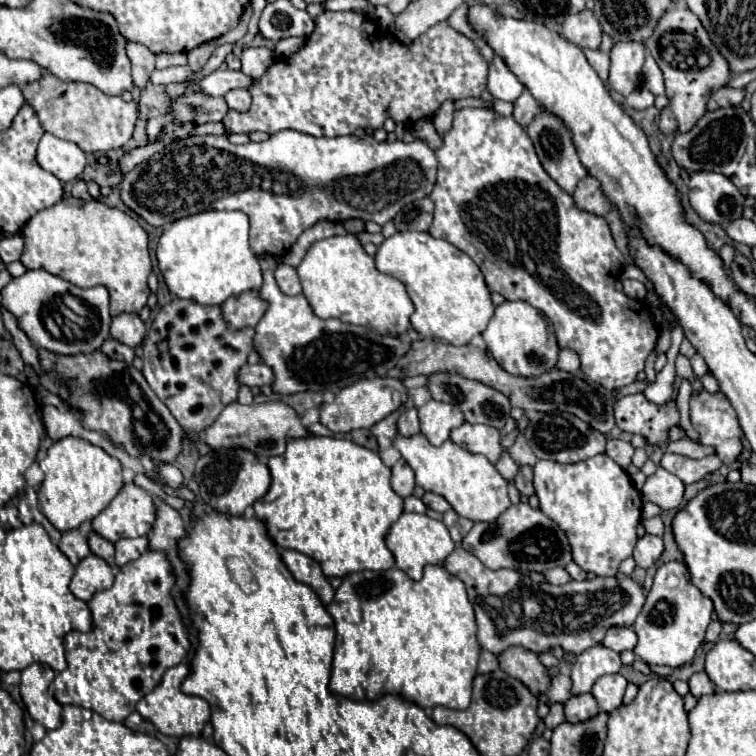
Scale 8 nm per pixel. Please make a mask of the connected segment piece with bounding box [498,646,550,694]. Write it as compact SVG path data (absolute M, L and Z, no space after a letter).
M510 646L498 656L498 662L506 674L512 674L516 680L524 682L532 694L546 692L550 686L550 676L546 674L546 668L540 664L538 656L522 646Z

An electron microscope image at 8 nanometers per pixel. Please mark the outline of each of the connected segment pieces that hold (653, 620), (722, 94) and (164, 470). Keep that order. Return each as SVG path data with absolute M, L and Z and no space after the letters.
M674 560L662 564L646 596L646 604L634 622L634 630L638 636L638 644L634 648L636 656L648 664L660 664L670 668L692 662L698 646L704 642L712 612L712 600L690 582L688 568L684 562Z
M720 88L714 90L708 96L708 110L718 110L718 108L730 108L730 106L738 106L744 98L744 90L734 90L734 88Z
M160 464L156 468L156 472L162 478L162 482L166 482L172 488L178 488L182 484L182 474L180 474L180 470L174 464Z

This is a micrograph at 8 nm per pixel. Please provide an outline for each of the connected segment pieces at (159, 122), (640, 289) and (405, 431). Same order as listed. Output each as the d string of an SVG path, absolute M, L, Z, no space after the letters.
M166 113L161 118L149 119L146 126L148 141L154 140L159 134L160 130L162 129L163 125L165 125L167 122L172 122L173 119L174 119L174 116L172 116L172 114L170 113Z
M624 280L624 294L626 296L630 296L634 300L644 300L646 292L648 290L646 290L646 286L642 282L638 282L638 280Z
M410 408L410 410L406 410L400 416L400 420L398 420L398 432L402 436L412 436L412 434L420 432L420 422L418 422L418 410L416 408Z

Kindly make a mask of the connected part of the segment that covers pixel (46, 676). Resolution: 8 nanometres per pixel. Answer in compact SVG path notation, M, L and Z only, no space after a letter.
M34 662L22 670L20 682L20 694L28 714L48 730L58 728L62 722L62 704L58 704L52 694L52 680L54 670L50 666Z

